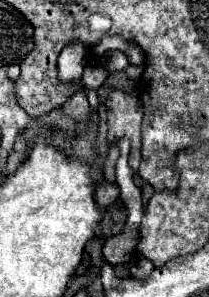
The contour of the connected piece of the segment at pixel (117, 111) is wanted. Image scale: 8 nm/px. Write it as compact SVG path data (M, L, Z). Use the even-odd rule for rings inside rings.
M113 91L107 99L107 125L115 137L127 137L131 141L129 151L129 167L133 171L139 169L141 163L141 121L143 121L143 105L139 99Z

